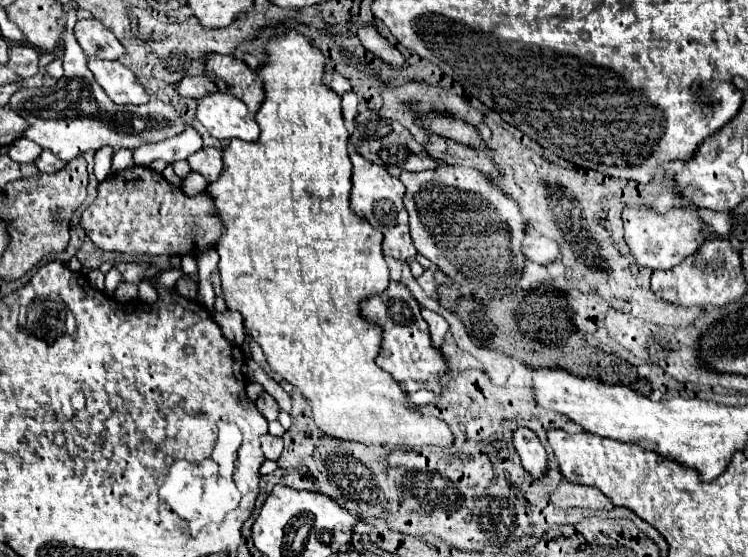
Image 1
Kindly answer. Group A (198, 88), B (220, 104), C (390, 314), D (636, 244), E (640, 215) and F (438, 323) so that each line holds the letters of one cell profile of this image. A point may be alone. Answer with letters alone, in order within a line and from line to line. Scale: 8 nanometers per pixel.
A
B
C
D E
F

